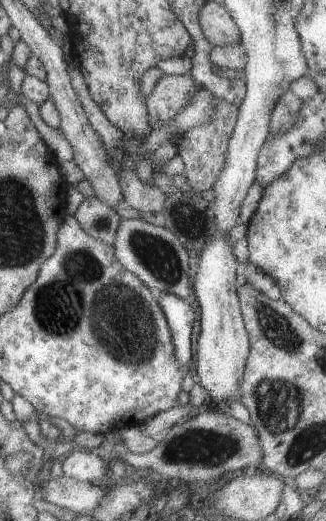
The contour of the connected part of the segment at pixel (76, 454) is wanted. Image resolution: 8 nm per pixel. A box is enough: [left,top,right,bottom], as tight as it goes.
[61,448,107,484]

